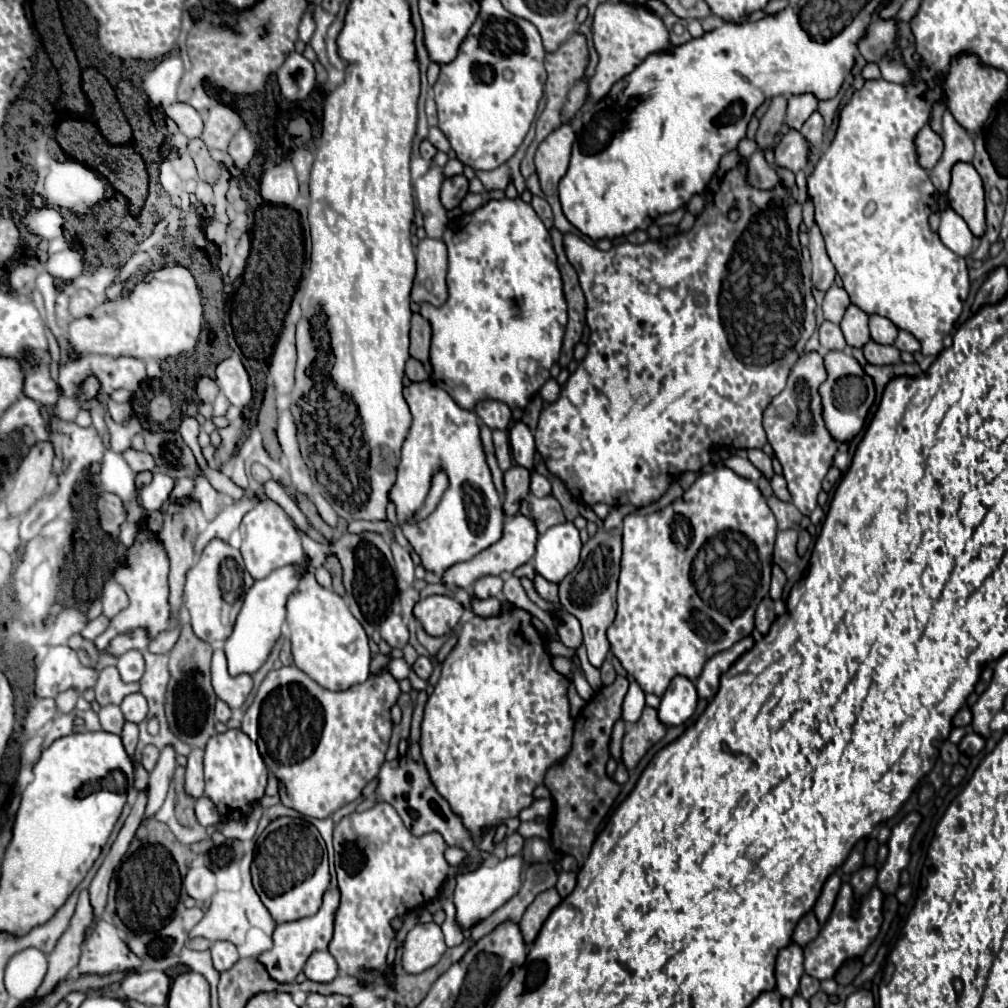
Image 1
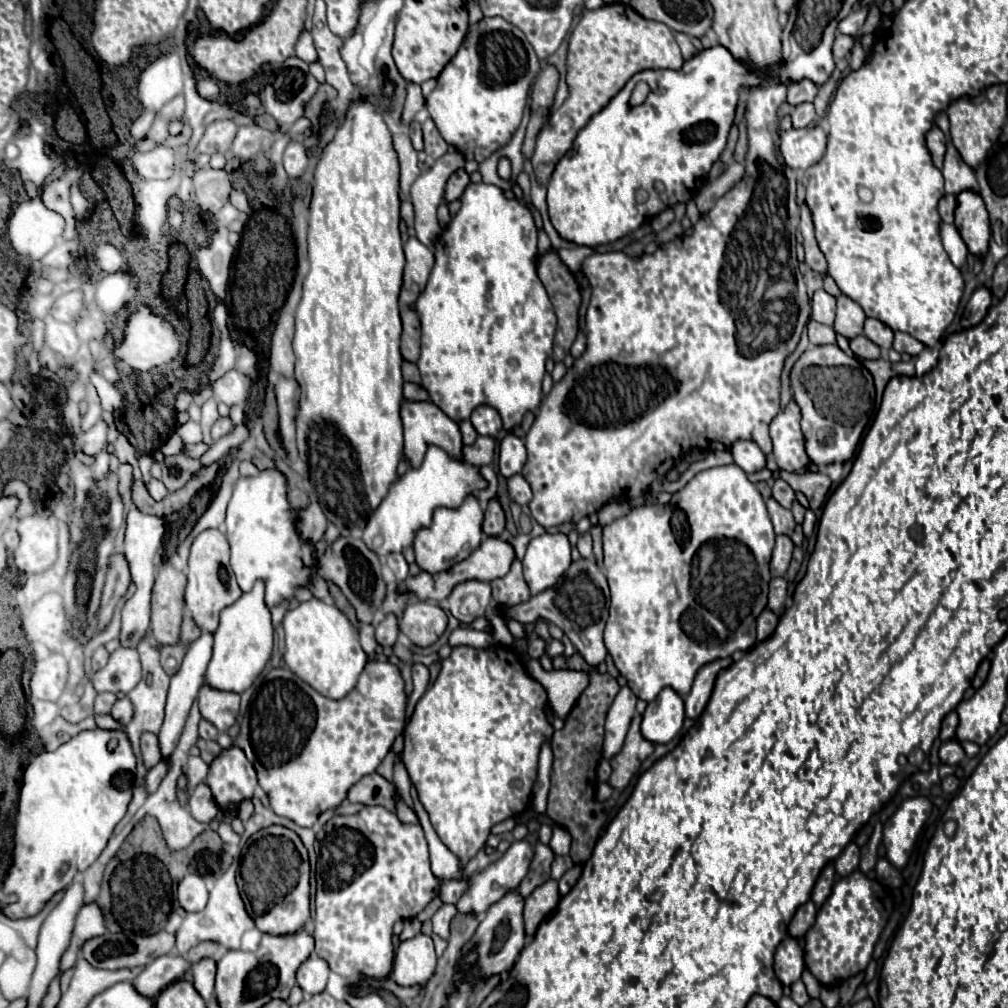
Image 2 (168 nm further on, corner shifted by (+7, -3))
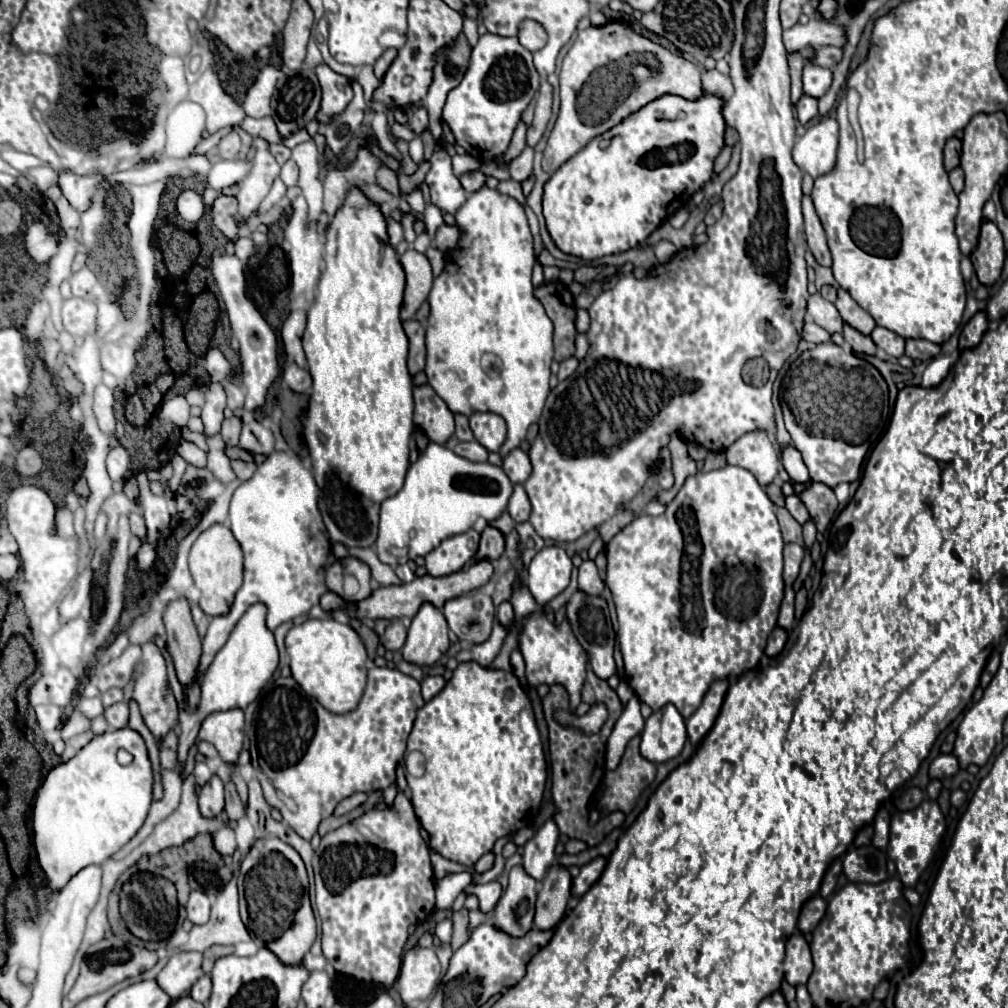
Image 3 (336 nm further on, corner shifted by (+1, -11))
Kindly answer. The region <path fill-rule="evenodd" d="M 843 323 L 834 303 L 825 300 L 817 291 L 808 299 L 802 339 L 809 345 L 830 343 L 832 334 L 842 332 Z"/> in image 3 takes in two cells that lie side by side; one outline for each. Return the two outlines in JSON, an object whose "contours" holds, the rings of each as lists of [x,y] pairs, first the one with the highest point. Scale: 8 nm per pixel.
{"contours":[[[[819,291],[809,297],[806,315],[813,320],[813,323],[818,324],[831,335],[843,330],[844,321],[841,318],[841,314],[835,308],[834,303],[825,300],[819,294]]],[[[806,315],[802,328],[802,339],[806,340],[809,345],[830,343],[831,334],[818,324],[813,323],[813,320]]]]}

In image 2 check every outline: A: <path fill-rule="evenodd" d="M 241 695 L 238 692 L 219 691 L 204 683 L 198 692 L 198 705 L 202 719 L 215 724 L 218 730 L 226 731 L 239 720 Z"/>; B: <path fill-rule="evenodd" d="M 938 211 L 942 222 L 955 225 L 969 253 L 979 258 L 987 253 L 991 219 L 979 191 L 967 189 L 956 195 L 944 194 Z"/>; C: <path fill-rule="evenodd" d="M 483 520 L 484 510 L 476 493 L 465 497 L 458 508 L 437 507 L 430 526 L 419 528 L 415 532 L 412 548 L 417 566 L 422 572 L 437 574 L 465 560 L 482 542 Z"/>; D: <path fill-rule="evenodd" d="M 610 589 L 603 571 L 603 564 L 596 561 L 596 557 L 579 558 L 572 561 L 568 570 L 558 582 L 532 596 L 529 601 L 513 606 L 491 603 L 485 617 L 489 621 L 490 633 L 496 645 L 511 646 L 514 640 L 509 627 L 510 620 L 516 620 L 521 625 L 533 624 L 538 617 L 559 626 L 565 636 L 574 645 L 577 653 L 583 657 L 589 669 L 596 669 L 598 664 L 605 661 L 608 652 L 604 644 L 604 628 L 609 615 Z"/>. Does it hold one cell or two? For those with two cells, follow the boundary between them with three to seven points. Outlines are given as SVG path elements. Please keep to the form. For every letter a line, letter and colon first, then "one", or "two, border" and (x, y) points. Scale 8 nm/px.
A: one
B: two, border (956, 195), (956, 203), (953, 208), (954, 223)
C: one
D: one

